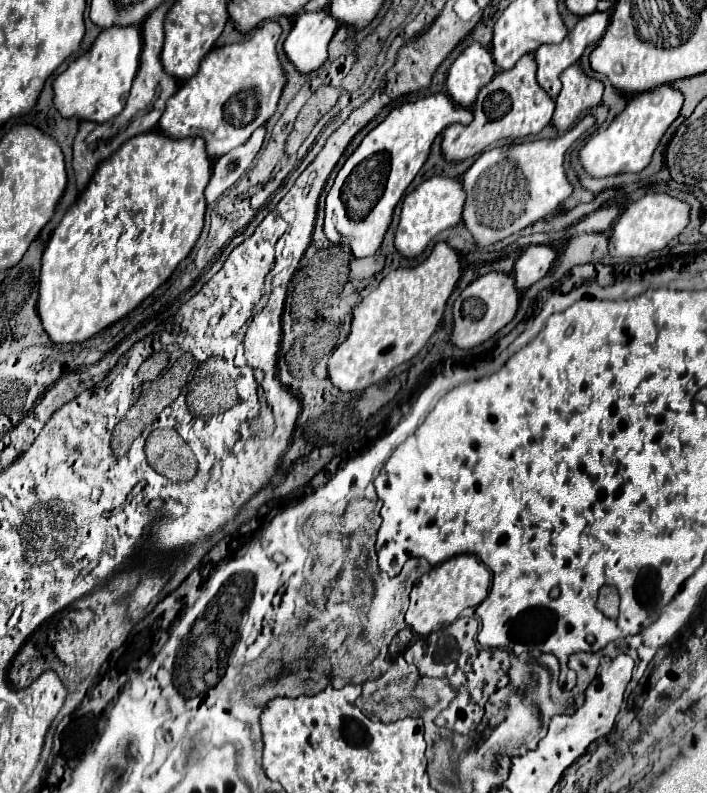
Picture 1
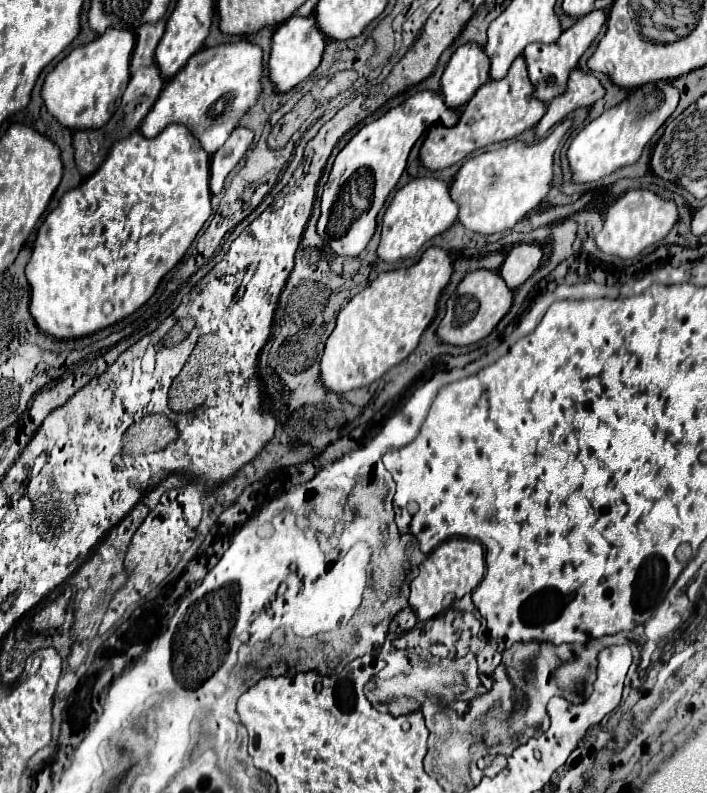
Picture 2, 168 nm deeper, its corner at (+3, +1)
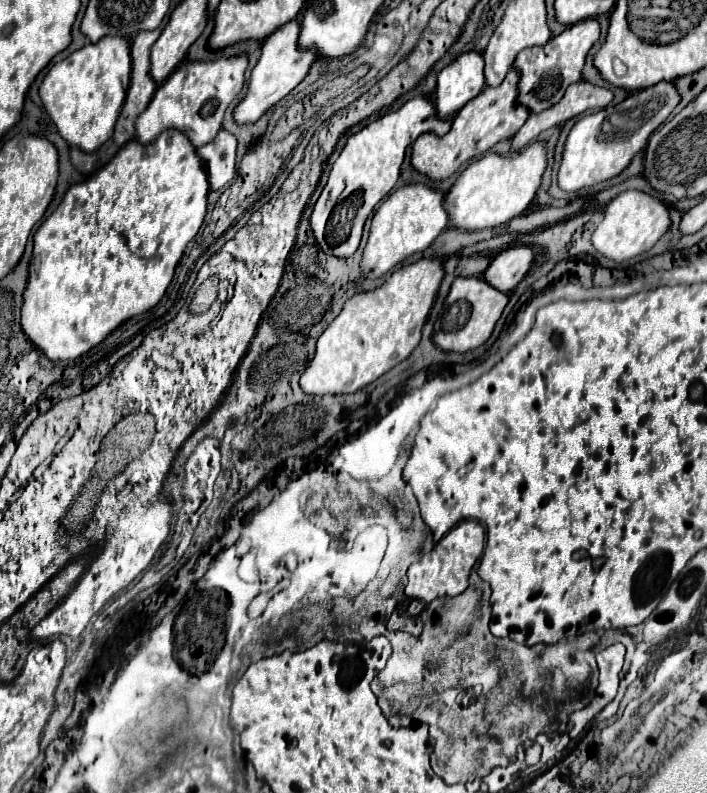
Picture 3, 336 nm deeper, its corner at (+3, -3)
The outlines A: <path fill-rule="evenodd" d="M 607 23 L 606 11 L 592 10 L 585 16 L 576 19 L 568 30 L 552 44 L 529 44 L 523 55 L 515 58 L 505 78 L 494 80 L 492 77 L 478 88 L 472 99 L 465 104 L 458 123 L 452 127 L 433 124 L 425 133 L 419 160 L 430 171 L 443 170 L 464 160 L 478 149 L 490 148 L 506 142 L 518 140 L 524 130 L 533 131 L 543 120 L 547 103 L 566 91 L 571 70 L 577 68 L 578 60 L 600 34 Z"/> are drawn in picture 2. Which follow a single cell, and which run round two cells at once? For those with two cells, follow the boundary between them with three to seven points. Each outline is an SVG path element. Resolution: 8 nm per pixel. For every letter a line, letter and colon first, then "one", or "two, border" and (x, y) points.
A: two, border (523, 55), (534, 94), (546, 103)

